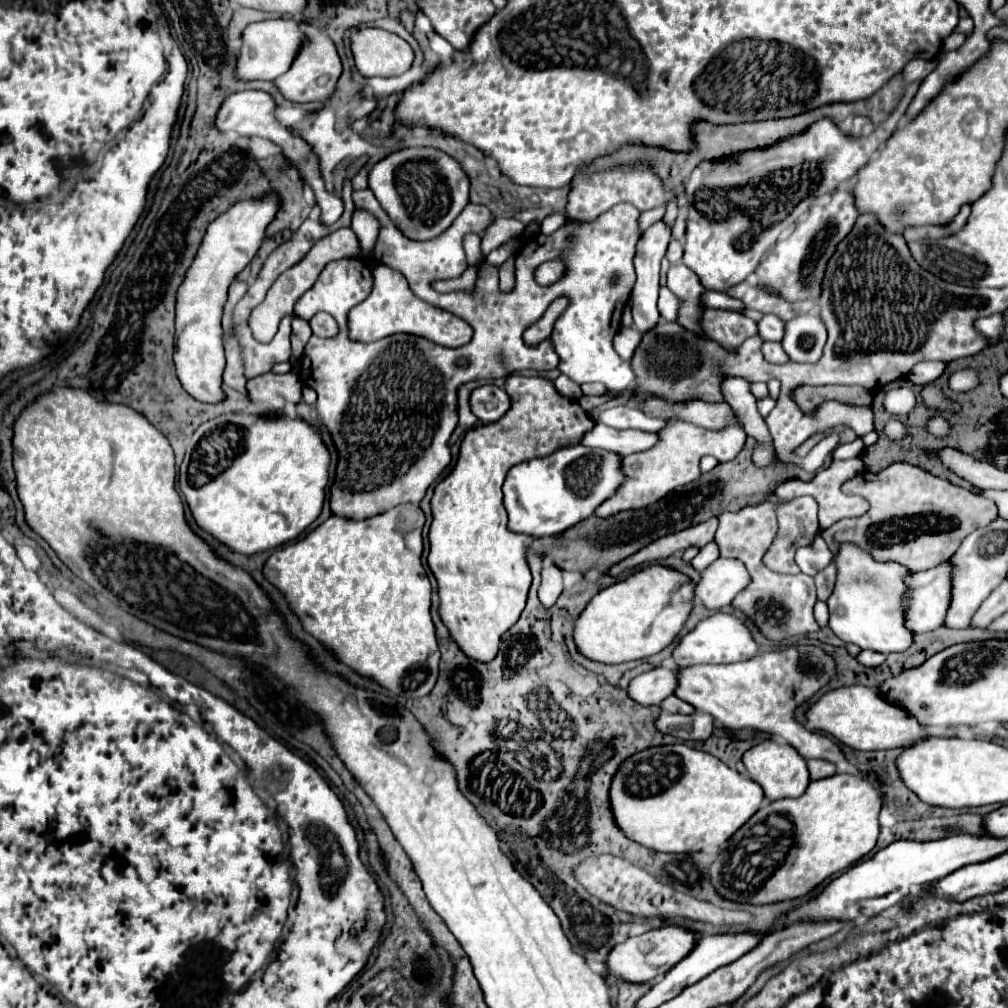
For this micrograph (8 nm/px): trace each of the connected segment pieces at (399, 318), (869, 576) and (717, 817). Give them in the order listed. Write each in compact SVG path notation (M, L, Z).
M378 264L374 266L372 276L374 276L372 294L364 302L354 306L348 314L348 330L350 330L352 340L374 342L392 334L414 334L448 348L458 348L470 342L473 335L472 328L454 314L442 308L436 308L424 300L418 300L412 294L402 274L398 274L396 270L388 266Z
M844 544L834 558L838 566L838 578L834 592L828 598L830 608L830 628L832 632L844 640L860 646L862 650L876 650L876 652L902 652L906 646L912 644L912 632L904 626L902 614L902 576L906 568L894 562L878 564L868 554L858 550L852 544Z
M666 744L646 748L638 754L632 754L622 762L618 774L614 774L610 784L610 810L614 814L616 826L624 832L626 838L638 842L640 846L670 854L696 854L708 860L708 868L724 849L726 838L730 838L764 802L764 792L750 778L728 768L722 760L714 758L686 744Z

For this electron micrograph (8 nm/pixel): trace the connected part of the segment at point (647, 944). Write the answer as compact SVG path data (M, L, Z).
M666 926L666 928L650 930L640 936L628 938L624 944L618 944L612 948L612 952L606 958L608 974L628 984L644 984L658 976L664 976L674 964L678 964L692 950L692 946L694 946L694 934L680 926Z

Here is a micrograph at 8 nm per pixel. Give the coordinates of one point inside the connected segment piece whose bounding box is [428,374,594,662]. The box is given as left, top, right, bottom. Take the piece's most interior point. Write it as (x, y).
(483, 579)

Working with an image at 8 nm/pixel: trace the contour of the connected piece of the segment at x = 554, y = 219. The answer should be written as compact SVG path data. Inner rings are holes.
M552 214L552 216L548 216L544 222L542 222L542 226L540 226L540 232L544 234L544 236L550 236L552 232L556 232L562 224L564 224L564 216L562 214Z

